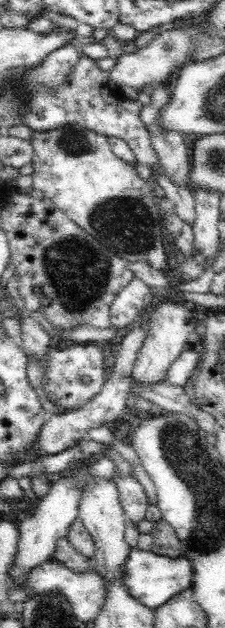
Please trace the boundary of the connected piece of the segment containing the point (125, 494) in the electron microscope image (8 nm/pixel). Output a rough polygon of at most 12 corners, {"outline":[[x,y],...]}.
{"outline":[[116,474],[125,516],[138,530],[148,498],[138,480]]}

